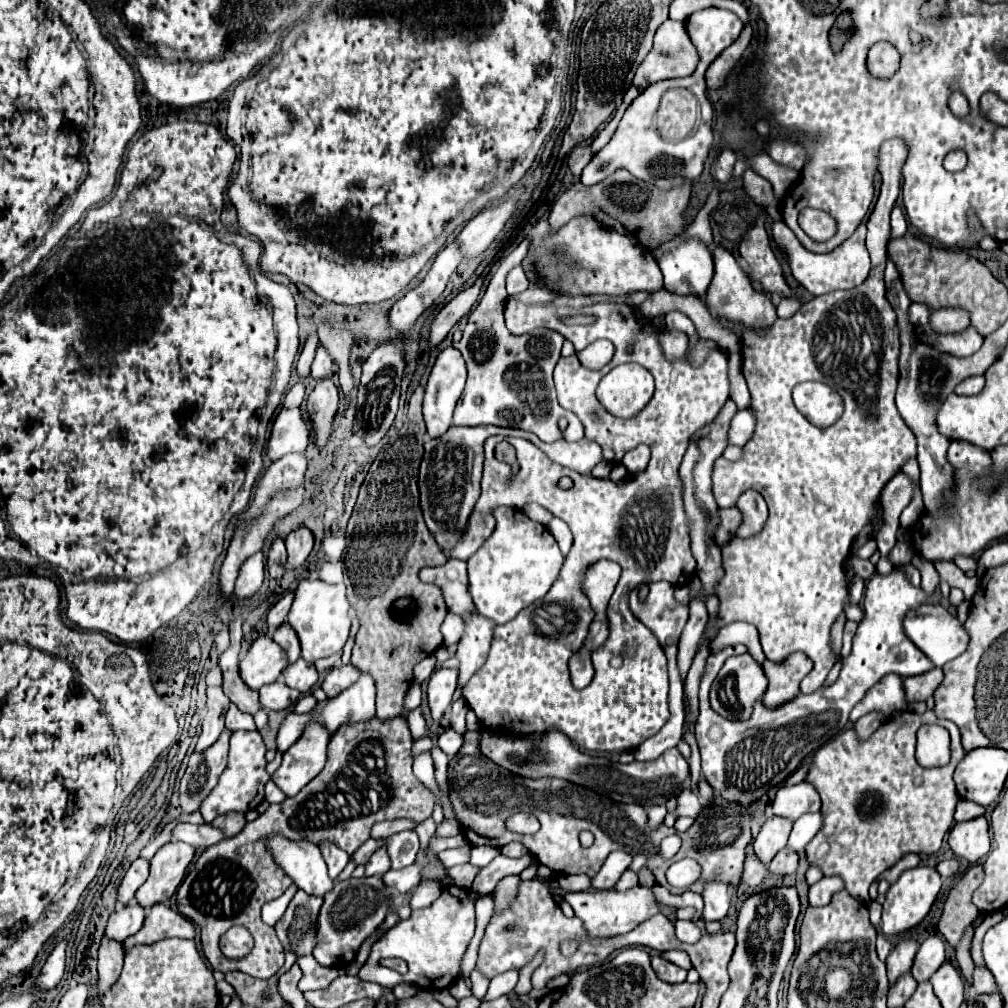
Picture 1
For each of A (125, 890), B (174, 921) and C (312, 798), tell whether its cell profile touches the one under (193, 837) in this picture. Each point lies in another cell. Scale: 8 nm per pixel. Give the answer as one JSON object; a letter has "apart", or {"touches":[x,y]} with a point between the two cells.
{"A":"apart","B":"apart","C":{"touches":[215,843]}}

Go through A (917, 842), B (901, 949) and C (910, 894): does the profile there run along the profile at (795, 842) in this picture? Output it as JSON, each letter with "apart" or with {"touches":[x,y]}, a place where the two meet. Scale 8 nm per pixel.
{"A":{"touches":[817,831]},"B":"apart","C":"apart"}

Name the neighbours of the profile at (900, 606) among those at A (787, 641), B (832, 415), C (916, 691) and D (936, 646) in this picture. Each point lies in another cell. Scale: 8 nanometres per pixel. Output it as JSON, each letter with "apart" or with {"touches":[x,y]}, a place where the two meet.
{"A":{"touches":[811,691]},"B":"apart","C":{"touches":[919,673]},"D":{"touches":[910,639]}}

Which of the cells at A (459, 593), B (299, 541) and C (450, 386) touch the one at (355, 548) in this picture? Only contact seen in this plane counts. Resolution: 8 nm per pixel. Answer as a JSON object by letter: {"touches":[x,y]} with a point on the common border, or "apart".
{"A":{"touches":[436,585]},"B":"apart","C":{"touches":[422,412]}}

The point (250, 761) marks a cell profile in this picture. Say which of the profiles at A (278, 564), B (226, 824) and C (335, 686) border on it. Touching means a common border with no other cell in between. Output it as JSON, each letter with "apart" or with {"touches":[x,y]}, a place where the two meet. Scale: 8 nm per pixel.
{"A":"apart","B":{"touches":[226,813]},"C":"apart"}

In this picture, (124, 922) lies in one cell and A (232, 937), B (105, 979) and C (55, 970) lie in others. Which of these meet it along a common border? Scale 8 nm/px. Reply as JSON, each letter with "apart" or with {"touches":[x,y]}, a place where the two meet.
{"A":"apart","B":{"touches":[112,939]},"C":"apart"}

